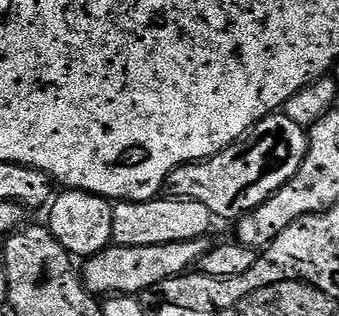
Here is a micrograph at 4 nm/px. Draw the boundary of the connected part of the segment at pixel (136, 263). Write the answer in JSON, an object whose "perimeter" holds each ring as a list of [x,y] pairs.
{"perimeter":[[[203,237],[154,247],[122,247],[113,244],[83,262],[82,280],[93,295],[140,295],[143,289],[155,290],[166,279],[187,274],[193,267],[199,266],[202,255],[206,255],[209,248],[209,242]]]}

